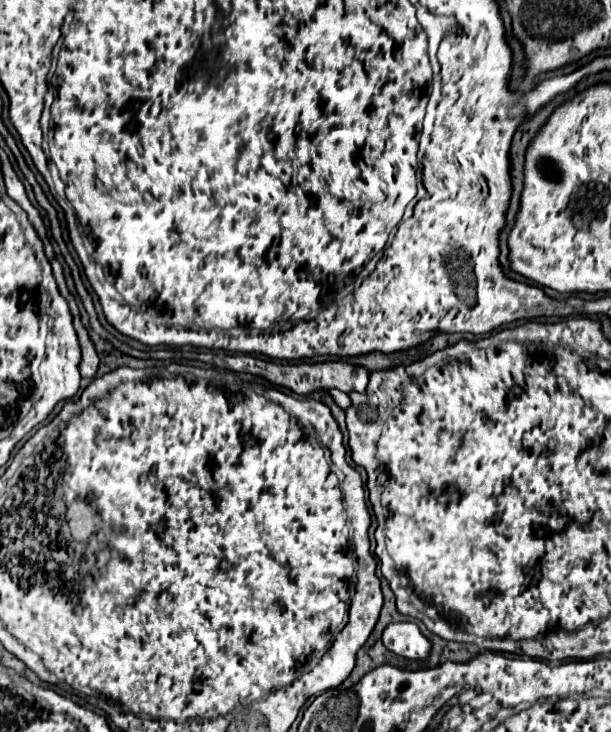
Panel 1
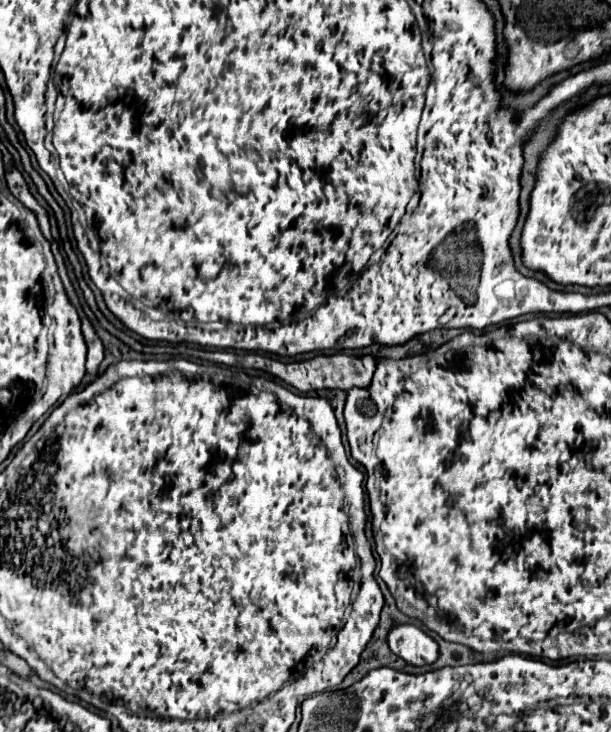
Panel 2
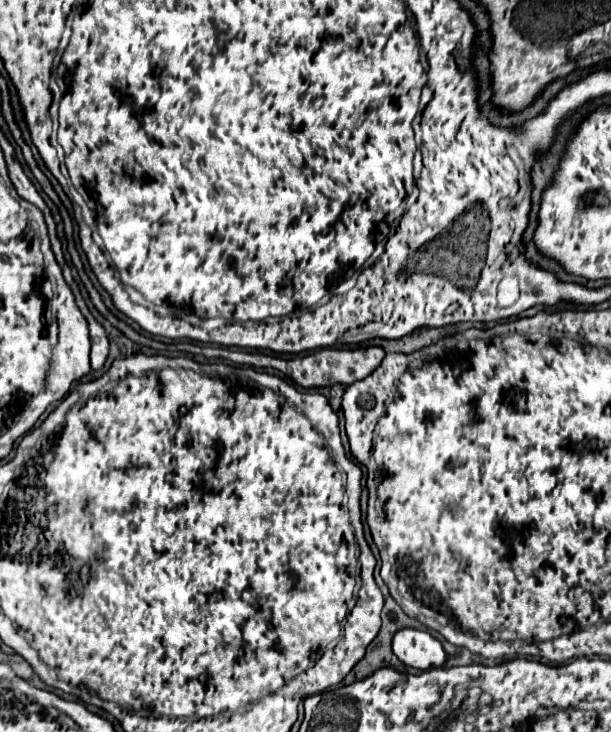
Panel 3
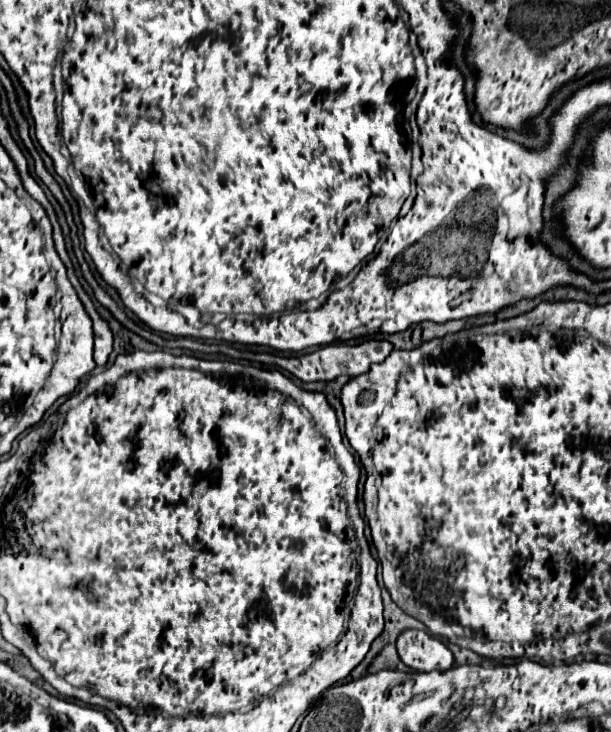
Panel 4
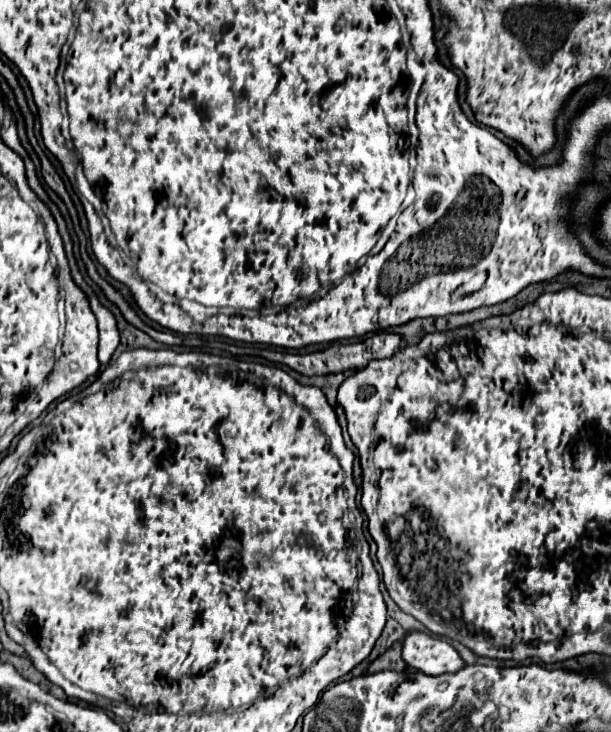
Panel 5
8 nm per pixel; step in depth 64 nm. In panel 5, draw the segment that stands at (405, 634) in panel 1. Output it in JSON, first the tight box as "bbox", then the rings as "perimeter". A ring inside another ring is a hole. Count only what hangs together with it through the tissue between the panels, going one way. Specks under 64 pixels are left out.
{"bbox":[402,632,464,674],"perimeter":[[[410,632],[402,640],[402,658],[408,666],[424,674],[456,672],[464,666],[458,652],[444,640],[424,632]]]}

